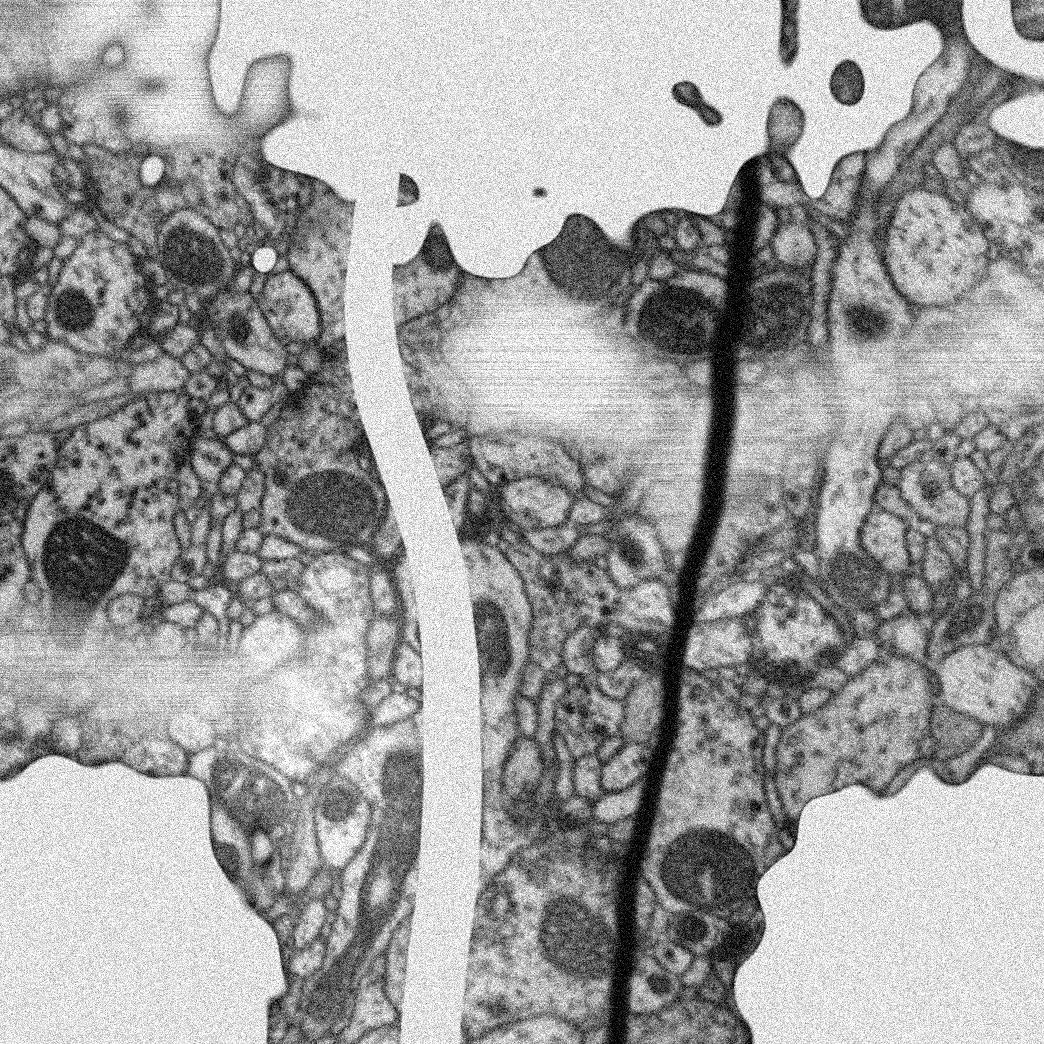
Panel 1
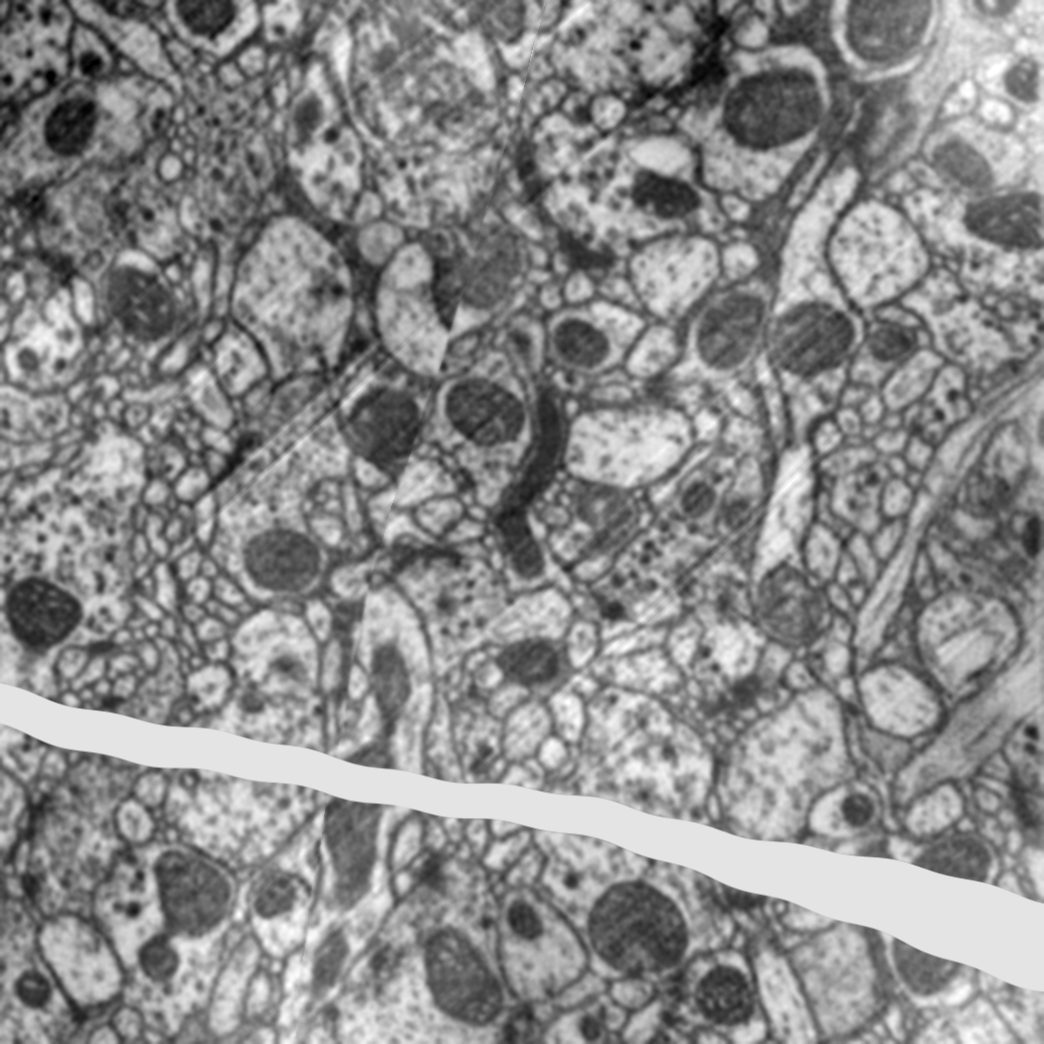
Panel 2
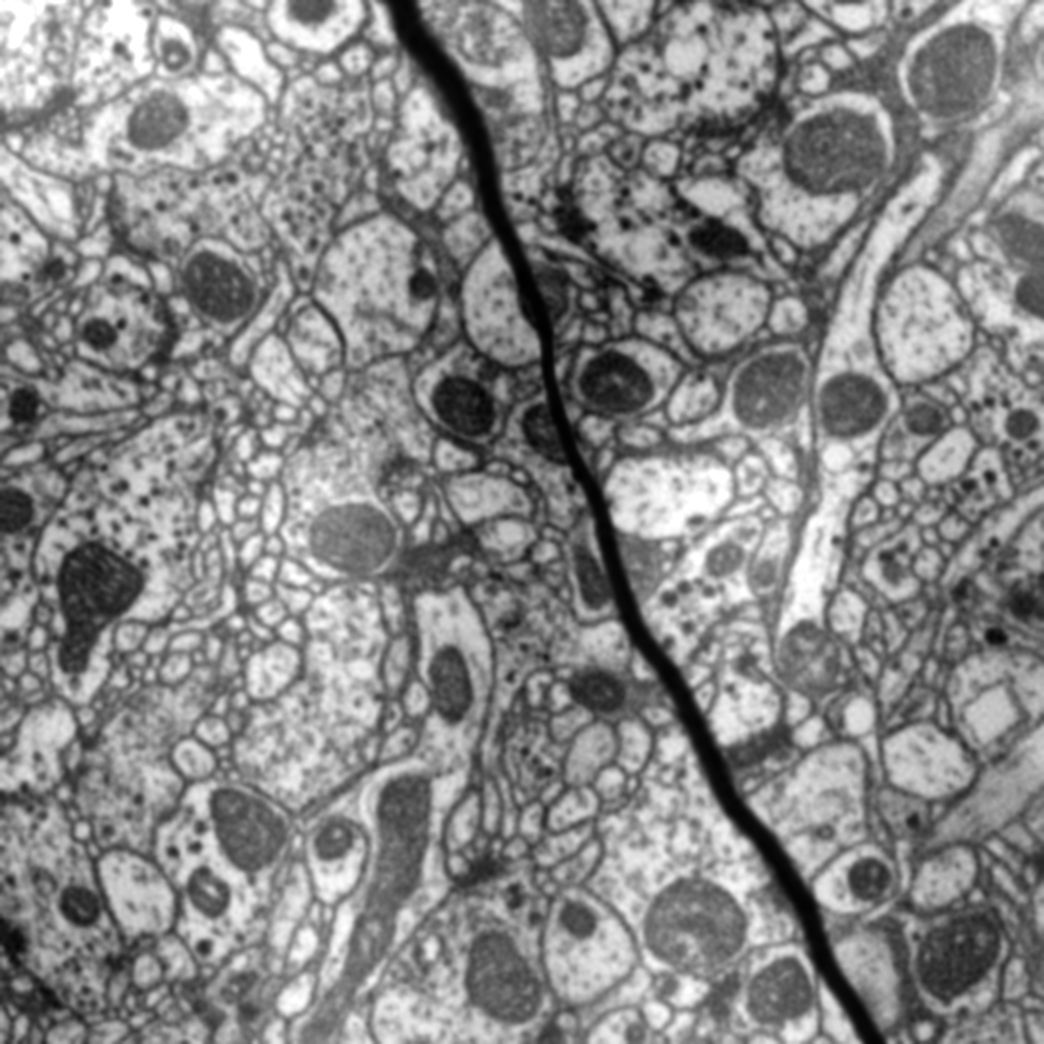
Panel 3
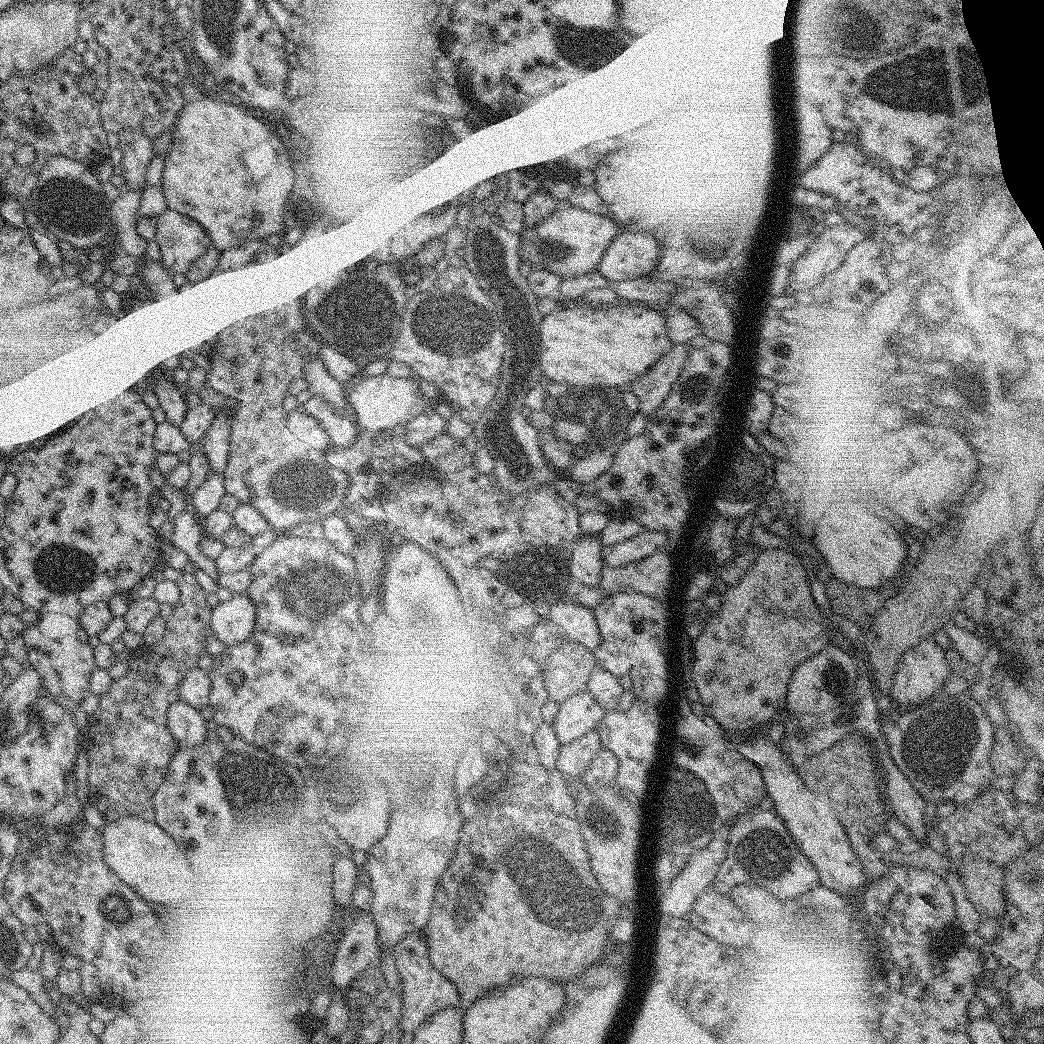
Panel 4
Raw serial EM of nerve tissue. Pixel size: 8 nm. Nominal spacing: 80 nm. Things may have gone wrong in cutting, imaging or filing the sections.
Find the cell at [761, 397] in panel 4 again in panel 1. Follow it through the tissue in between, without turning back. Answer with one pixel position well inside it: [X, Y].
[885, 538]

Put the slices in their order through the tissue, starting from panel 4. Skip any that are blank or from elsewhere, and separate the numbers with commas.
4, 2, 3, 1

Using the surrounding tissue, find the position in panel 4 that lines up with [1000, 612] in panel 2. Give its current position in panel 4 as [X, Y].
[954, 443]

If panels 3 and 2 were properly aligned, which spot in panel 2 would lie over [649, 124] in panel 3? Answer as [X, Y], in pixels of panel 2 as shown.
[597, 84]

